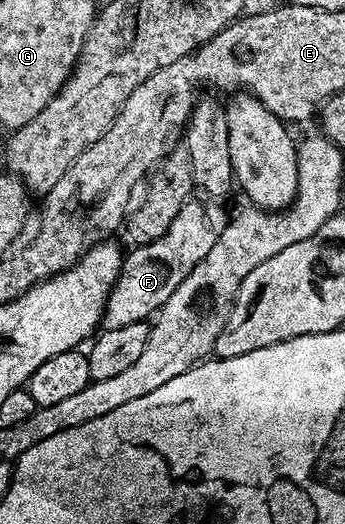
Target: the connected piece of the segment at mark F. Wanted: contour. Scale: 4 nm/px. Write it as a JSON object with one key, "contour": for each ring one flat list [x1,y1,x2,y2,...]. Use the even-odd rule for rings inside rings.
{"contour":[[187,202,182,207,164,238,131,247,131,252,125,253,122,273,118,275,102,315,102,328,117,330,119,326,128,326,128,322,149,321,160,310,160,306,172,298,176,286,180,286,180,282,192,274,196,262,202,261,208,255,208,250,216,246,216,238,220,238,227,226,227,213,217,212,214,208,206,212,204,205,194,203]]}

